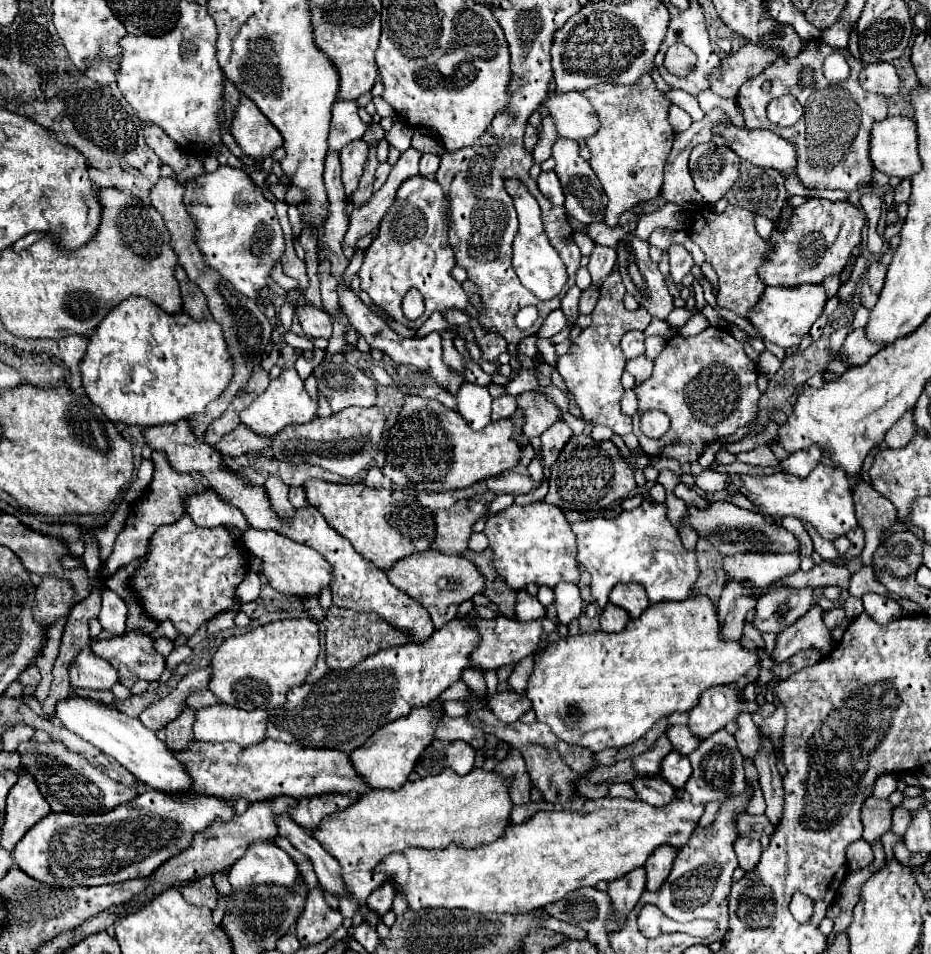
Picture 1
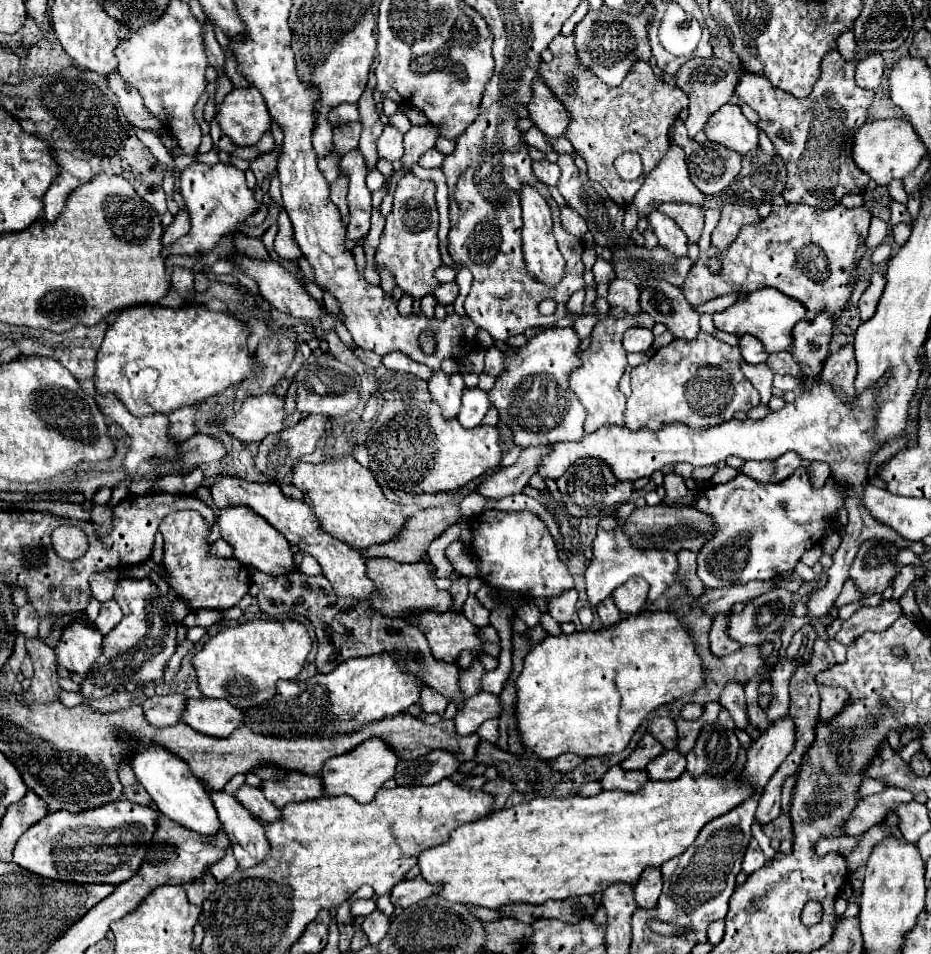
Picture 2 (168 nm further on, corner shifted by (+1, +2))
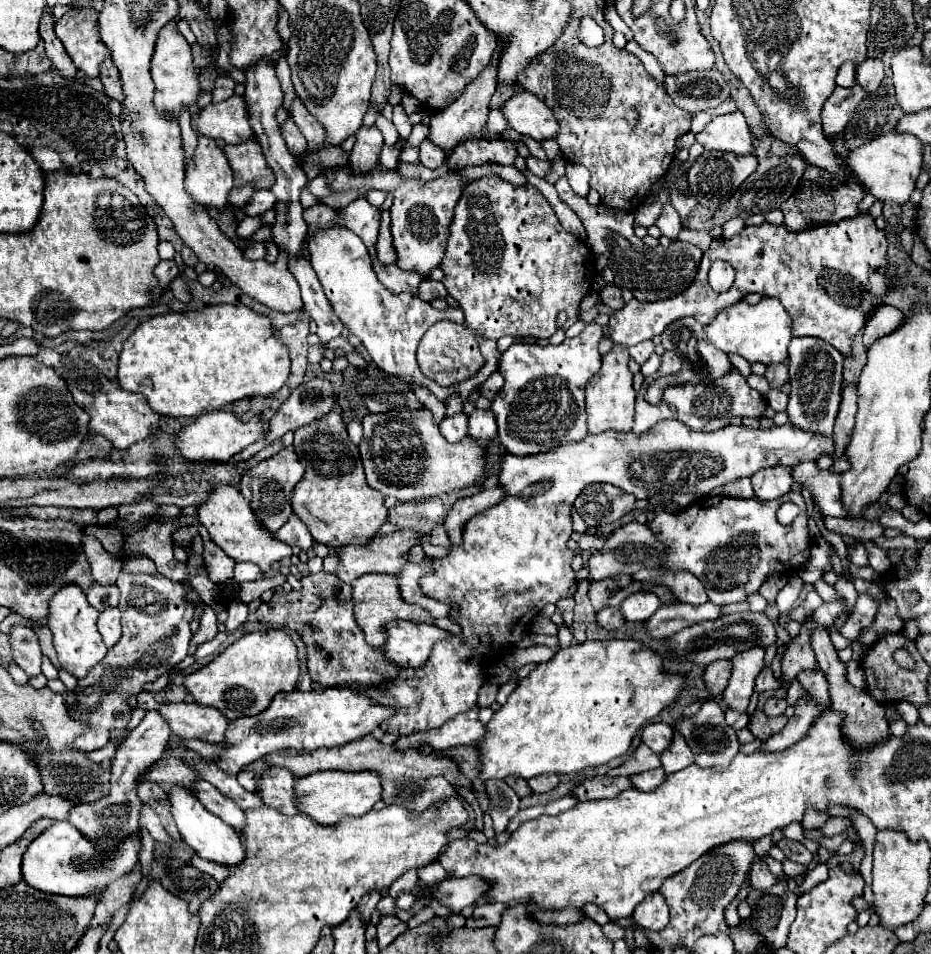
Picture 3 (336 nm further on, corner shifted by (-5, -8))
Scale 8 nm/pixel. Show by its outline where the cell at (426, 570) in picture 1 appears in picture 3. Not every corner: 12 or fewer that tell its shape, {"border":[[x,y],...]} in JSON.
{"border":[[394,575],[352,583],[358,625],[368,645],[386,641],[396,619],[434,623],[428,609],[402,599]]}

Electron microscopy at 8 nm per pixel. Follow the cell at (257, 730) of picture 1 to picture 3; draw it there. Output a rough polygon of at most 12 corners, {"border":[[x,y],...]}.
{"border":[[198,703],[162,705],[172,735],[224,743],[228,719]]}

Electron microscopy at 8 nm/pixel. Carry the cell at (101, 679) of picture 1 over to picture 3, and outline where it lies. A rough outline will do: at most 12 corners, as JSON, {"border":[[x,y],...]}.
{"border":[[76,585],[50,599],[48,629],[76,679],[106,657],[98,611]]}

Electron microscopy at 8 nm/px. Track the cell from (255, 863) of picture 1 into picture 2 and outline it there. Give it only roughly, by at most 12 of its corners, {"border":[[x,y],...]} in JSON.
{"border":[[210,791],[238,867],[270,851],[264,827],[226,791]]}

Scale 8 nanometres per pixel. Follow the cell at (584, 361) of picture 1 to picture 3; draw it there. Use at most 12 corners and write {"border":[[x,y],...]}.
{"border":[[612,345],[586,385],[588,431],[630,431],[628,347]]}

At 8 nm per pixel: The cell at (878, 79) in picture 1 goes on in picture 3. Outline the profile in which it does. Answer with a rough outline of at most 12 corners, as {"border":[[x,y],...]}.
{"border":[[880,59],[856,67],[856,83],[874,93],[884,79]]}

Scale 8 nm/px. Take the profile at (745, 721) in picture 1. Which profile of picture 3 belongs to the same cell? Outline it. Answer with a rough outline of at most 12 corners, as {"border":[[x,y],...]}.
{"border":[[764,649],[736,653],[722,697],[746,713],[754,679],[764,667]]}

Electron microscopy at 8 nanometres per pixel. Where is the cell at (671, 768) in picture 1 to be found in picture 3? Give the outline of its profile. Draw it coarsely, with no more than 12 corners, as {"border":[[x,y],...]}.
{"border":[[660,767],[638,773],[632,785],[640,791],[654,791],[666,781],[666,771]]}

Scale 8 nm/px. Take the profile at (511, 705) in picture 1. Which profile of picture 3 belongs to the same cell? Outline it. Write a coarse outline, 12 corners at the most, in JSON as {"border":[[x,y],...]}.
{"border":[[480,707],[462,713],[440,729],[410,733],[398,749],[432,745],[436,751],[478,745],[486,725]]}

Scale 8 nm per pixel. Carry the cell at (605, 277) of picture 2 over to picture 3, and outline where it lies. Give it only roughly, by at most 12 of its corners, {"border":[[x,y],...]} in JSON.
{"border":[[604,285],[600,299],[612,309],[622,309],[618,285]]}

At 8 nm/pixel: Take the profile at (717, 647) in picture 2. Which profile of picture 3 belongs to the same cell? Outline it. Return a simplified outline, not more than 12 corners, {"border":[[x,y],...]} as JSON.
{"border":[[718,659],[706,667],[704,681],[712,697],[726,689],[732,659]]}

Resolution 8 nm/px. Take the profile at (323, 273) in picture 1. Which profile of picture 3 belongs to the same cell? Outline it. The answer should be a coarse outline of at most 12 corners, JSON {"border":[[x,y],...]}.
{"border":[[362,127],[346,167],[366,175],[378,167],[382,133]]}

